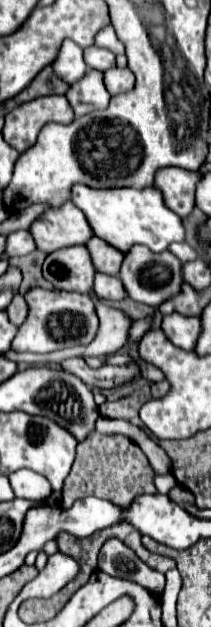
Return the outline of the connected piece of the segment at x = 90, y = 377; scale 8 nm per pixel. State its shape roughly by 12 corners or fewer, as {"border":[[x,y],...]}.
{"border":[[68,358],[62,368],[90,388],[122,386],[140,376],[140,364],[104,364],[98,370],[82,358]]}

